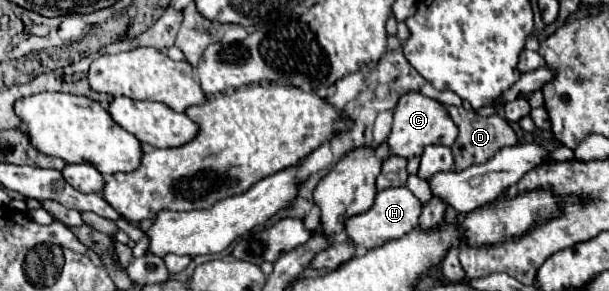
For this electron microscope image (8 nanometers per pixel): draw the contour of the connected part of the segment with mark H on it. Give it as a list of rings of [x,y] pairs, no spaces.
[[[389,187],[389,189],[377,191],[375,203],[373,203],[373,207],[369,211],[347,219],[347,223],[345,223],[347,237],[353,239],[357,247],[365,247],[365,249],[381,247],[387,241],[401,239],[411,229],[415,229],[415,225],[419,225],[421,207],[423,207],[421,201],[407,187]]]

